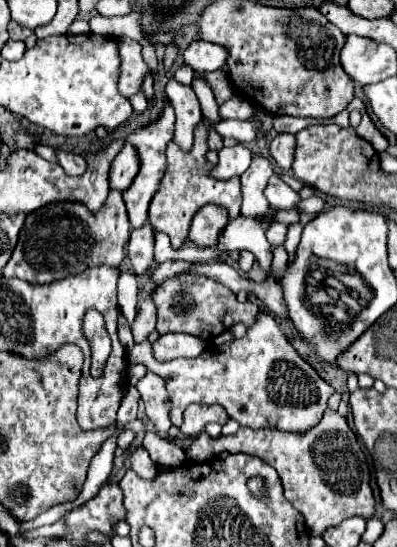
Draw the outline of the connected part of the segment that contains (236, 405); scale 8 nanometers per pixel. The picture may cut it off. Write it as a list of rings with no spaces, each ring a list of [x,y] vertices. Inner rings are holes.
[[[261,312],[255,324],[241,340],[205,350],[197,358],[175,358],[171,362],[155,360],[151,342],[135,344],[127,354],[131,364],[145,364],[149,372],[165,380],[171,400],[171,424],[179,426],[183,410],[191,402],[221,404],[229,418],[249,428],[277,428],[285,432],[305,432],[323,418],[327,398],[335,392],[287,342],[273,316]]]

